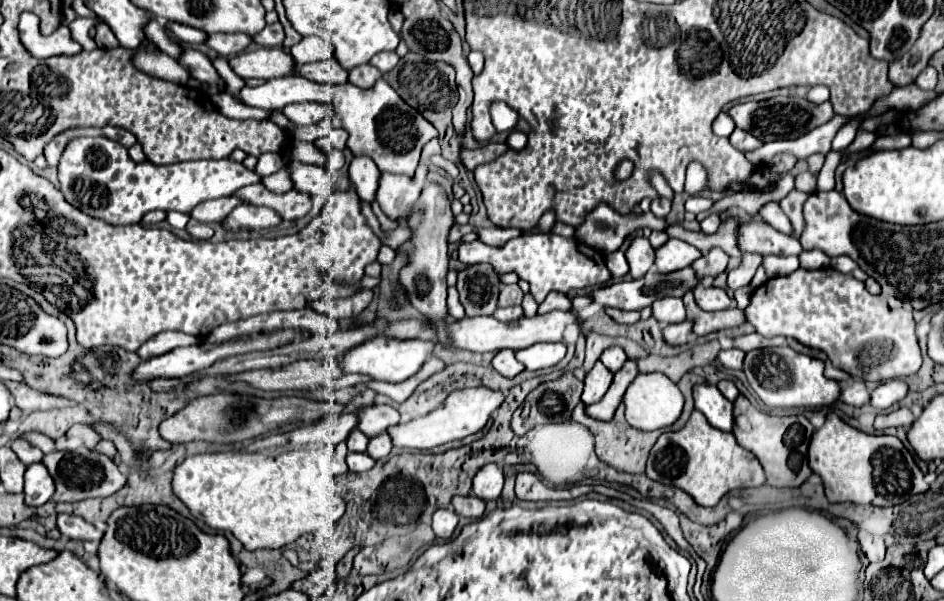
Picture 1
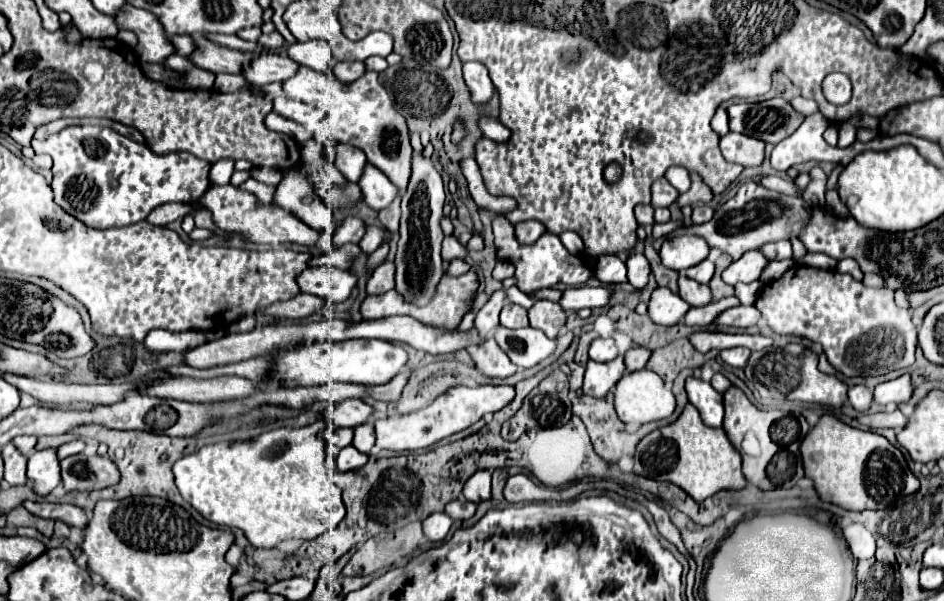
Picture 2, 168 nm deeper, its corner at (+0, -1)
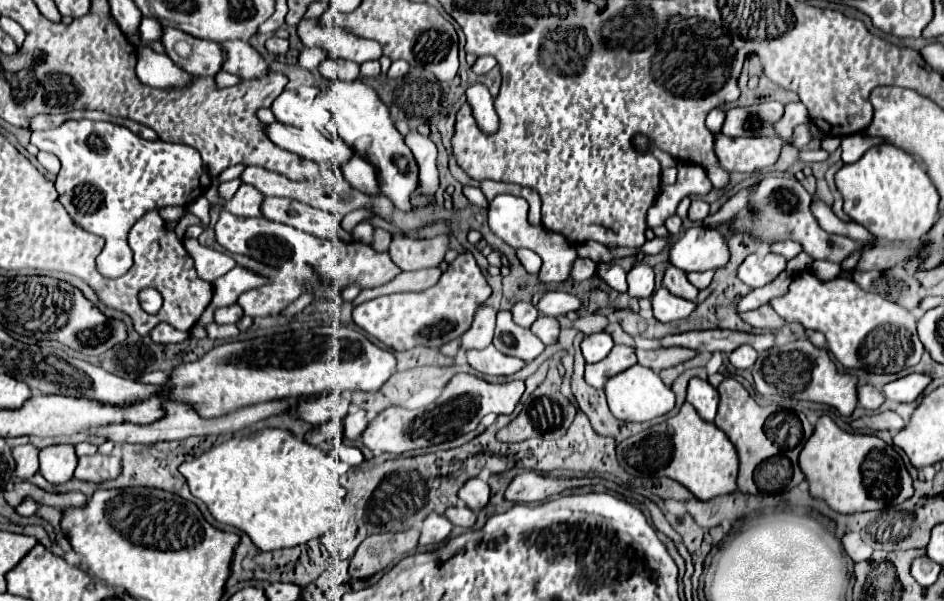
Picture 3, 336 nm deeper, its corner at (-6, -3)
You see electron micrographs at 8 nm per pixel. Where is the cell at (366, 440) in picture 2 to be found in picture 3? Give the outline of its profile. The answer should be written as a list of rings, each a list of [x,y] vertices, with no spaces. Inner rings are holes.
[[[351,409],[351,413],[347,413],[347,417],[343,417],[341,423],[343,423],[343,437],[349,441],[357,441],[369,421],[363,409]]]

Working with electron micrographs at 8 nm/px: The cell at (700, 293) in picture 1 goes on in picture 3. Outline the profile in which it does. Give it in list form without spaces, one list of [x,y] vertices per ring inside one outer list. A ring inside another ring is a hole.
[[[669,265],[665,269],[663,287],[669,289],[677,297],[683,297],[683,299],[689,299],[689,301],[697,301],[697,293],[699,291],[687,281],[687,273],[681,271],[681,269],[675,269],[673,265]]]

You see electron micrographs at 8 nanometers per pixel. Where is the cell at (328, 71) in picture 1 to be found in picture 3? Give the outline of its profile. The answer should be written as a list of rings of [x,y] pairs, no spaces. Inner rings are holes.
[[[223,41],[223,69],[243,79],[261,77],[267,71],[265,59],[245,41]]]

